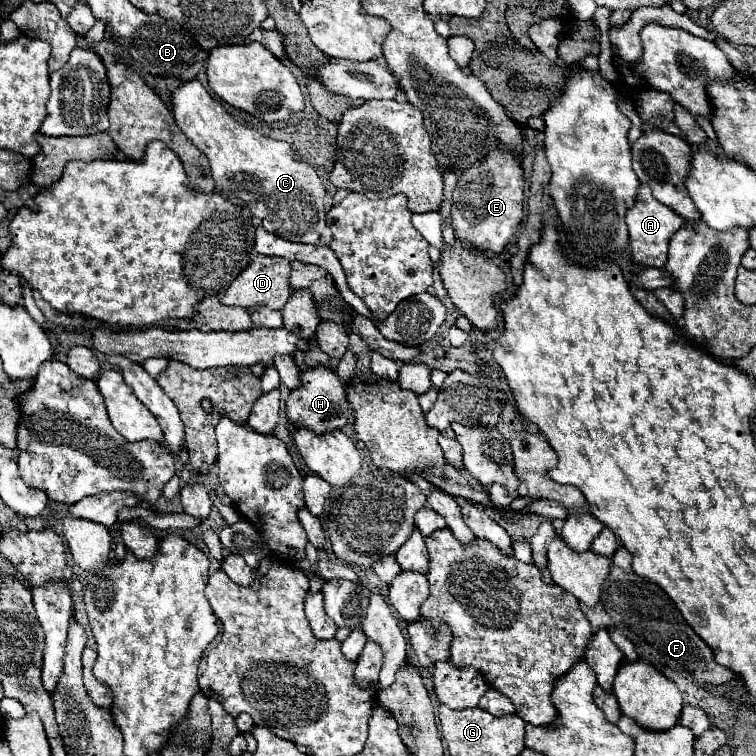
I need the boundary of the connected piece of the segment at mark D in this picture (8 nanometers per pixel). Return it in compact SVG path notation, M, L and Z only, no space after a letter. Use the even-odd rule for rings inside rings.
M254 253L252 259L260 259L258 263L250 263L234 281L232 285L218 295L220 303L228 307L244 307L248 313L254 313L256 307L270 307L274 311L282 311L282 307L288 303L290 297L290 287L288 287L288 275L290 275L290 263L284 261L282 257L268 257L268 255L258 255ZM270 259L282 259L278 263L272 263Z

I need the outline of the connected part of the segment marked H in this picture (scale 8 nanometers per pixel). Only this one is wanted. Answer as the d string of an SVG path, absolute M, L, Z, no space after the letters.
M314 367L312 371L300 373L302 387L296 391L290 391L290 397L286 401L286 419L292 425L302 425L318 435L324 435L334 429L342 429L348 421L348 401L346 391L338 375L326 367Z

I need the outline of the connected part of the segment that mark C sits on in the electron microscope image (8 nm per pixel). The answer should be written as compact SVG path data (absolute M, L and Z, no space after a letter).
M198 79L178 87L172 95L172 103L178 127L190 143L208 157L216 191L228 197L228 201L232 199L234 205L248 209L252 217L262 221L266 231L282 239L308 245L330 245L332 233L326 225L326 213L332 207L332 197L316 171L294 155L290 143L268 139L256 129L234 121Z

